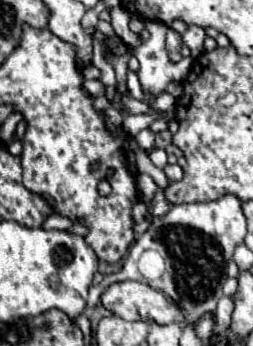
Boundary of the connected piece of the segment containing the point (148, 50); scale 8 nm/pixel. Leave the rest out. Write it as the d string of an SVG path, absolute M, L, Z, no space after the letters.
M147 21L149 33L151 37L147 41L143 41L137 51L135 57L141 65L139 69L139 77L141 77L141 85L145 91L159 95L161 91L165 91L169 81L181 81L187 77L193 59L181 59L179 63L173 63L165 51L165 33L167 33L167 25L165 23L157 23L157 21Z

